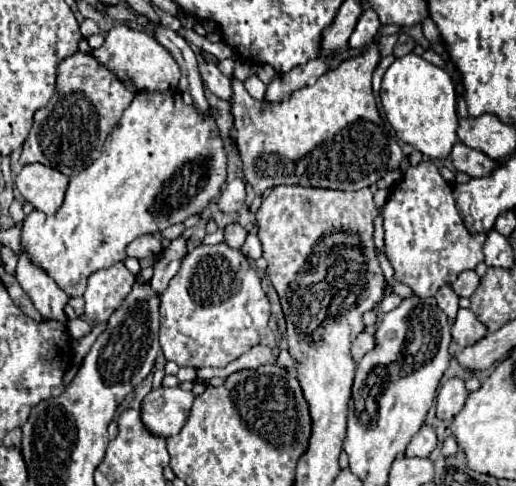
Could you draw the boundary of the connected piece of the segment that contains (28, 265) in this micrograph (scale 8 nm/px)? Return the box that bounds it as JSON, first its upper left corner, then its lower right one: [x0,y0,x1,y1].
[17,251,69,327]

